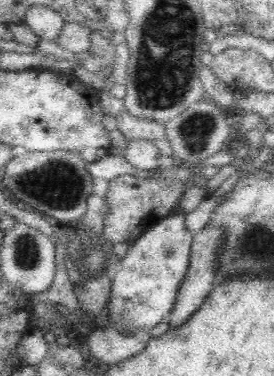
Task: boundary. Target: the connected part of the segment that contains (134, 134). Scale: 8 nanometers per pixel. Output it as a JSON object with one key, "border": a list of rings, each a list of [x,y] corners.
{"border":[[[123,108],[117,117],[117,129],[129,142],[151,142],[158,149],[160,157],[169,157],[173,153],[164,126],[153,120],[140,120]]]}

